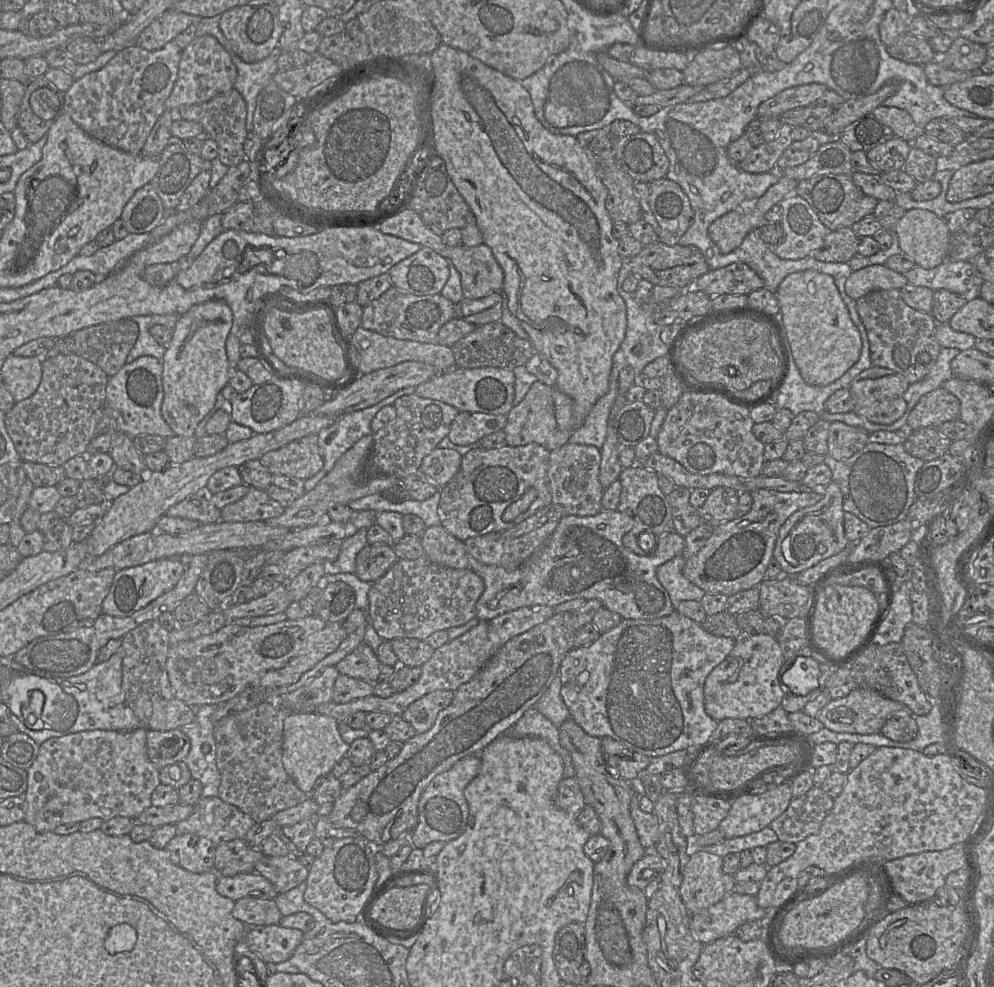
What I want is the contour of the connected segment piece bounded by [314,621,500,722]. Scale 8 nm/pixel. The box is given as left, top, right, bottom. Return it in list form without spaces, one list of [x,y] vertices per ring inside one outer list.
[[[481,621],[470,631],[435,649],[432,657],[421,667],[422,671],[418,681],[409,688],[387,698],[370,695],[348,703],[331,701],[317,706],[314,713],[331,716],[339,722],[343,722],[348,716],[359,711],[384,712],[392,716],[402,715],[411,703],[430,692],[436,690],[456,691],[462,684],[469,682],[499,649],[499,643],[494,641],[494,632],[489,626],[489,621]]]

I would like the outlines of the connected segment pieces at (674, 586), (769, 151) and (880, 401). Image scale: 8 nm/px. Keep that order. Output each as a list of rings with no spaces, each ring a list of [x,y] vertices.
[[[677,556],[660,565],[656,570],[656,577],[668,592],[672,606],[675,609],[682,601],[700,602],[706,594],[704,590],[684,577],[682,570],[685,562],[685,558]]]
[[[781,123],[778,135],[772,142],[764,142],[754,147],[747,157],[737,165],[748,173],[765,173],[777,169],[777,161],[783,152],[794,142],[793,127]]]
[[[871,366],[859,373],[849,388],[854,398],[854,412],[871,422],[891,424],[906,411],[904,393],[909,382],[895,371]]]

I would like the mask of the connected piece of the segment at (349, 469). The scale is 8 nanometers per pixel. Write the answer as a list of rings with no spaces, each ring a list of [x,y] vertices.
[[[368,435],[362,437],[355,445],[350,448],[345,454],[343,454],[335,463],[332,470],[309,492],[306,492],[304,495],[297,497],[294,503],[285,509],[284,513],[266,520],[266,522],[272,526],[281,526],[286,527],[289,530],[297,530],[304,527],[310,527],[321,523],[326,520],[327,511],[331,505],[335,504],[344,504],[349,505],[350,502],[360,499],[362,497],[380,494],[383,491],[391,488],[397,484],[399,480],[396,477],[369,477],[366,475],[366,462],[369,458],[373,446],[373,435]]]

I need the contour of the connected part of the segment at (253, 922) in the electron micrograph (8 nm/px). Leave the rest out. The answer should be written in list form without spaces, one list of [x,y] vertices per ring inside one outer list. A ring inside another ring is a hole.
[[[244,897],[235,901],[232,915],[251,926],[279,924],[282,914],[274,899]]]

